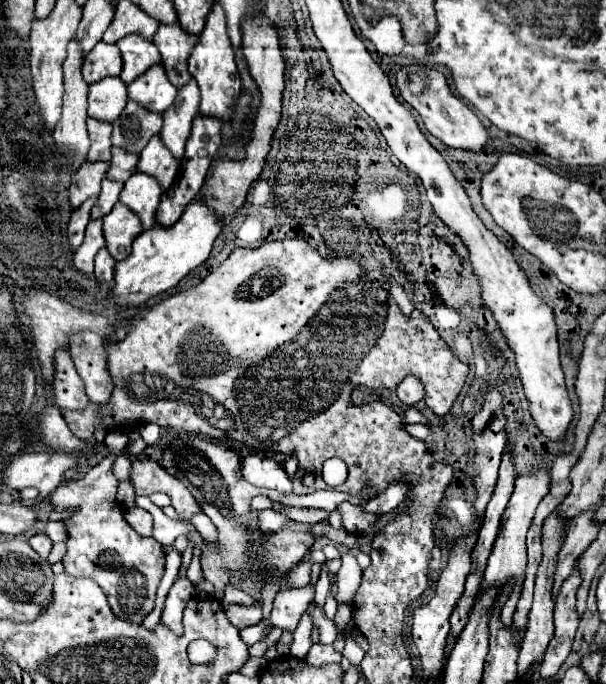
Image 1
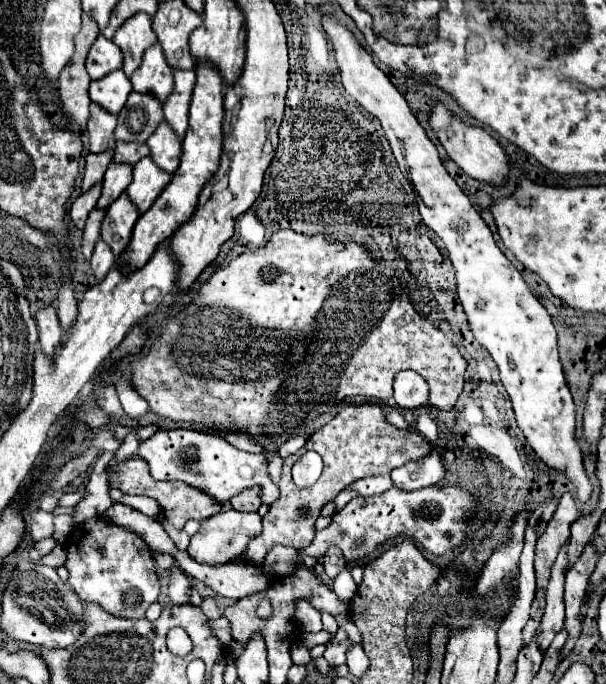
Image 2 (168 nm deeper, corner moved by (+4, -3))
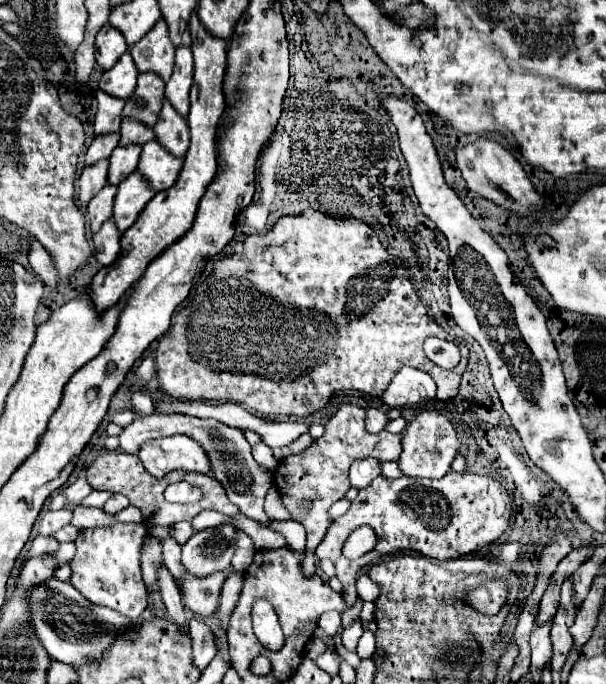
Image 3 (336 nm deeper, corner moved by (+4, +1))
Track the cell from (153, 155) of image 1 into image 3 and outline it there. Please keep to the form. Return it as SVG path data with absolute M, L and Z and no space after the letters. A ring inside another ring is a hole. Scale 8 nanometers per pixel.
M163 99L163 109L159 113L159 119L153 127L159 143L173 155L183 157L189 149L189 125L187 125L187 117L179 115L171 103L167 99Z

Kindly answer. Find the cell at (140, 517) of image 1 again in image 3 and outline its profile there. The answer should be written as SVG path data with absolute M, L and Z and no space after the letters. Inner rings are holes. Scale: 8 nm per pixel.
M111 495L103 507L105 513L119 513L121 509L129 507L129 499L123 497L123 495Z

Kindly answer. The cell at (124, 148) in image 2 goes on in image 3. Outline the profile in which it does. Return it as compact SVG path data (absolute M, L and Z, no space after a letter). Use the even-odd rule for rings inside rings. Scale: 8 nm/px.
M123 117L123 123L121 123L121 143L119 145L131 145L131 143L147 143L155 139L155 133L151 127L147 127L145 123L139 123L137 119L129 119L129 117Z

